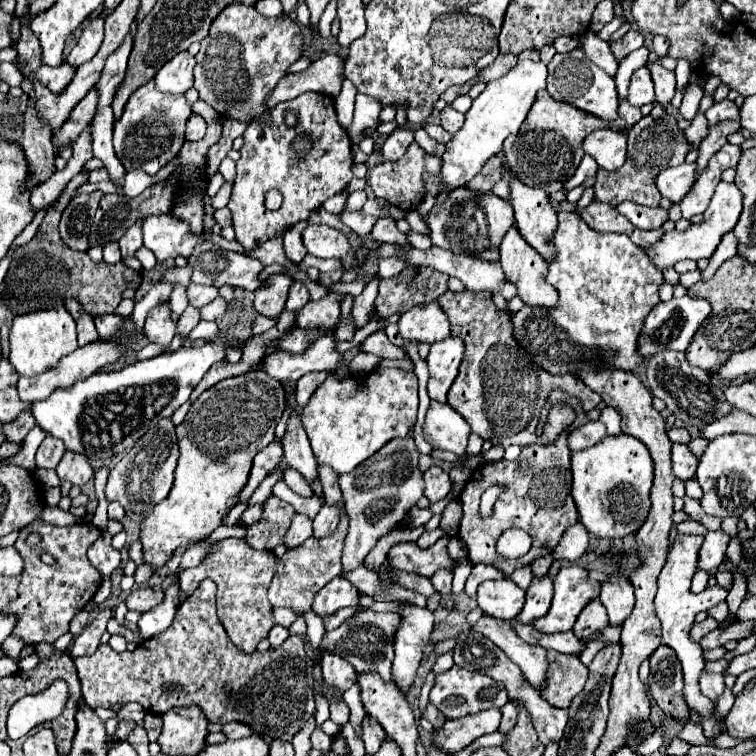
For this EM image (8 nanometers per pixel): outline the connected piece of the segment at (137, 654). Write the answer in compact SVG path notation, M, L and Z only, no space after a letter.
M204 579L198 589L178 607L174 623L164 633L142 641L132 653L116 653L110 645L100 645L94 655L78 657L74 665L80 677L82 697L92 709L108 707L118 711L124 703L136 701L146 711L164 715L174 707L198 705L210 723L218 723L218 719L222 723L236 719L238 723L252 727L254 733L262 735L264 739L290 739L316 713L312 693L312 661L304 653L304 641L290 635L280 647L268 649L264 653L254 651L248 655L236 649L216 617L216 583L212 579Z

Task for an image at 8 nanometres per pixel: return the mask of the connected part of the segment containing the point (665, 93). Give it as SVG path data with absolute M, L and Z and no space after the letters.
M646 61L646 67L650 69L652 81L654 81L654 89L656 89L656 101L660 105L668 105L676 93L676 79L674 79L674 71L668 71L660 65L660 61Z

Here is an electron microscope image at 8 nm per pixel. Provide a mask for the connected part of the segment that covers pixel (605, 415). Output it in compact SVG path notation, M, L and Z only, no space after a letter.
M604 407L600 421L608 427L608 435L620 435L620 433L622 433L622 431L620 431L620 415L616 413L616 409Z

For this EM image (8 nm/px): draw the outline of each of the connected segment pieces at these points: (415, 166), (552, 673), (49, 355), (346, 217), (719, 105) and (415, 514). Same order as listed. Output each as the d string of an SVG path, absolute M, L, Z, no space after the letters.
M412 143L400 161L384 161L384 163L376 165L368 175L368 183L378 199L386 199L388 203L398 205L404 211L412 211L412 209L416 209L416 205L420 203L420 197L422 197L422 189L424 189L422 173L426 173L426 171L438 173L438 169L440 169L440 157L428 155L420 145Z
M548 651L548 685L544 685L540 695L554 707L568 707L584 689L586 679L588 667L580 659Z
M64 305L52 309L42 309L38 313L26 313L12 321L10 327L10 355L8 361L18 371L18 375L40 375L46 369L58 365L58 361L72 353L78 347L76 343L76 323Z
M364 211L344 213L344 215L342 215L342 223L344 223L344 225L348 225L348 227L350 227L354 233L358 233L360 237L370 235L370 231L372 231L372 227L374 227L374 223L376 223L376 221L378 221L376 217L366 215Z
M722 99L716 101L708 111L706 111L706 119L710 125L716 125L720 121L728 121L728 119L738 119L740 117L740 109L734 101L730 99Z
M414 506L404 517L402 525L408 526L408 528L416 528L421 525L425 525L432 516L433 514L429 508L421 509Z

